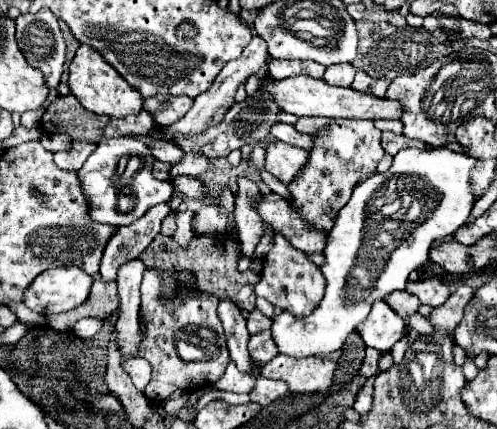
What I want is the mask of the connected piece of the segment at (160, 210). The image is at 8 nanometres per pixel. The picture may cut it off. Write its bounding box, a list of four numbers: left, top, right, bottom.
[100,203,170,279]

